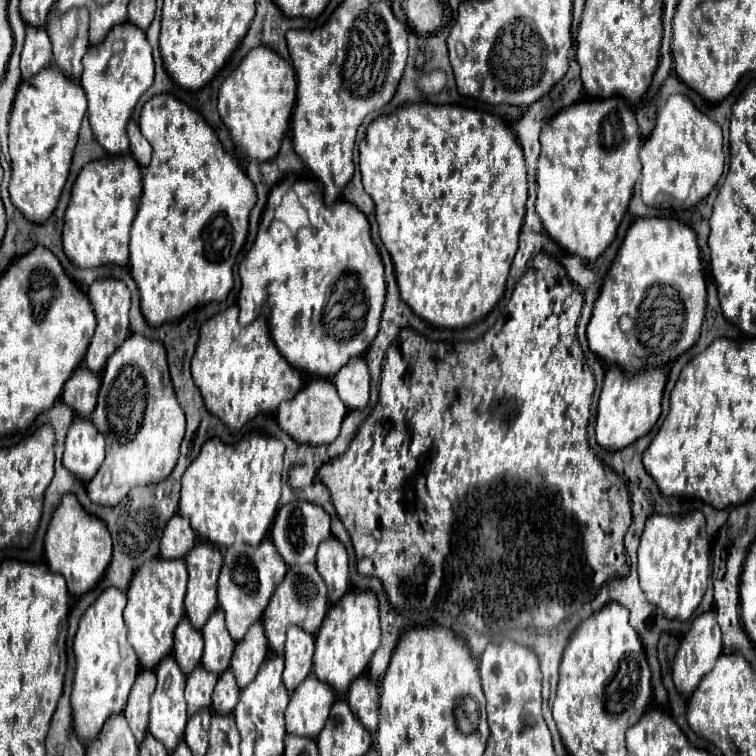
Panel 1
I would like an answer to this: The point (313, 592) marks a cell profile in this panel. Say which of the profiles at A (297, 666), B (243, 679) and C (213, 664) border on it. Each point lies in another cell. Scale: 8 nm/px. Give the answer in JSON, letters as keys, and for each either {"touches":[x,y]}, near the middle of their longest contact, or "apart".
{"A":{"touches":[291,627]},"B":{"touches":[266,635]},"C":"apart"}

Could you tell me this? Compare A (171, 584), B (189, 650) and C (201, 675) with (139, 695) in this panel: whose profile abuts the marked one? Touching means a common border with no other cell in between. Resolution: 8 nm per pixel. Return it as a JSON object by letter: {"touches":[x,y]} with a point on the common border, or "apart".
{"A":{"touches":[146,668]},"B":"apart","C":"apart"}

